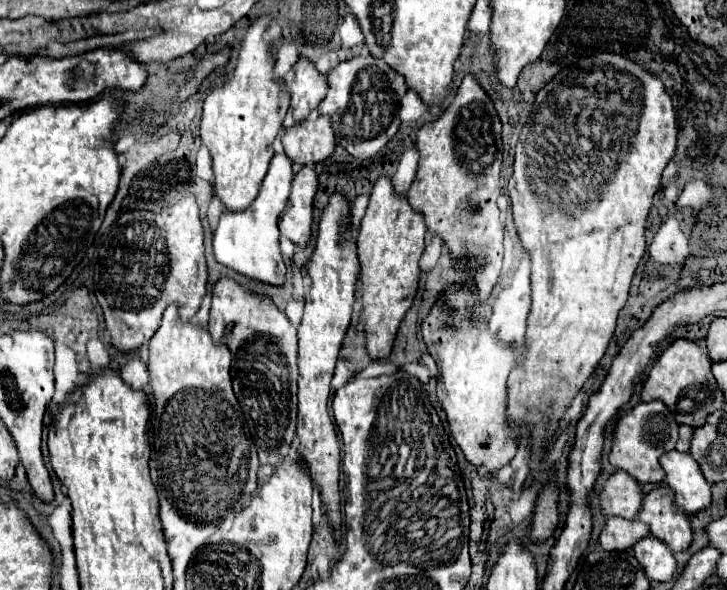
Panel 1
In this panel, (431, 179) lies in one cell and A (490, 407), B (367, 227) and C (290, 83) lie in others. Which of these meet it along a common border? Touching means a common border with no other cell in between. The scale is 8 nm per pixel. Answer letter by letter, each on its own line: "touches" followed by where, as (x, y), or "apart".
A: touches (475, 292)
B: touches (419, 212)
C: apart

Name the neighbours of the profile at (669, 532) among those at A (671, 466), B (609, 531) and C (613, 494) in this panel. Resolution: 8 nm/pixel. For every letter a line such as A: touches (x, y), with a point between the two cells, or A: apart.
A: touches (674, 501)
B: touches (645, 524)
C: touches (640, 507)

